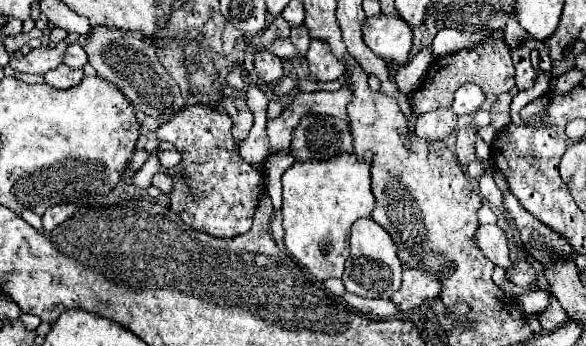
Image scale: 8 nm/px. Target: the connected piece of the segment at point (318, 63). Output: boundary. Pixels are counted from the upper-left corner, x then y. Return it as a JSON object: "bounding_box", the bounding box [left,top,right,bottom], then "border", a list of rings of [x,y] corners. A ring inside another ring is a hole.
{"bounding_box":[307,40,343,82],"border":[[[311,40],[307,62],[309,62],[309,74],[319,82],[339,80],[343,74],[343,64],[331,54],[329,46],[325,46],[321,40]]]}

